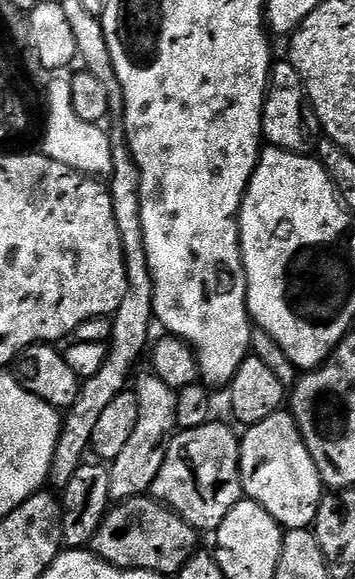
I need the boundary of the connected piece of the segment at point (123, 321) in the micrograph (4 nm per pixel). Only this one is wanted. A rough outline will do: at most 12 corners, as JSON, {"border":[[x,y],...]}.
{"border":[[110,138],[109,191],[127,271],[101,370],[62,417],[50,487],[85,463],[93,429],[144,359],[155,320],[139,171]]}

